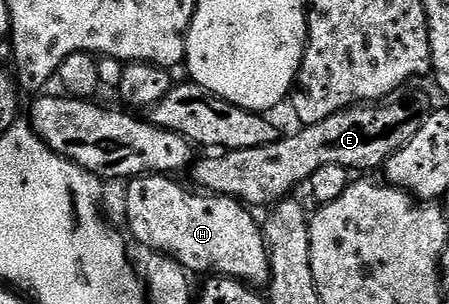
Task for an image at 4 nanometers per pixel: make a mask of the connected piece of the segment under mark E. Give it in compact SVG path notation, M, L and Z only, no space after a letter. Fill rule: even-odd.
M413 90L404 94L400 95L401 102L382 100L348 106L346 110L327 116L327 120L319 120L319 124L301 126L298 134L290 138L278 137L277 141L266 146L226 150L213 156L217 158L198 157L192 163L191 175L202 191L235 198L253 208L269 208L290 197L296 186L304 187L309 177L323 168L323 164L339 164L351 172L384 167L385 161L407 145L419 128L423 128L431 113L429 98L423 91Z

